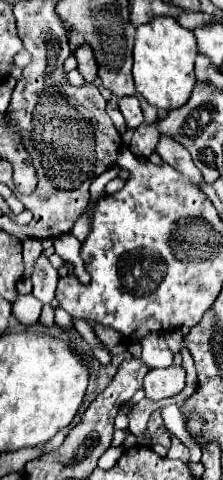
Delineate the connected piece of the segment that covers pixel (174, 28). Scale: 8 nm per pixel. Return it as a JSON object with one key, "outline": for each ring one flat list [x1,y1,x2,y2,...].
{"outline":[[156,16,148,24,136,28,136,44,132,50,134,66,132,76,136,90,158,110,180,108,194,88,194,60,196,60,196,36,192,30,178,24,176,18]]}

